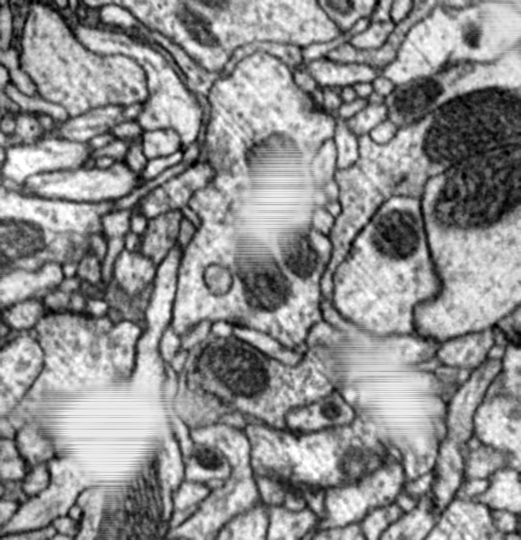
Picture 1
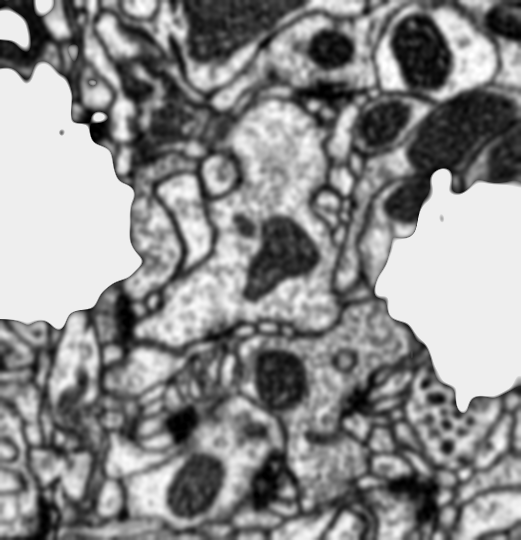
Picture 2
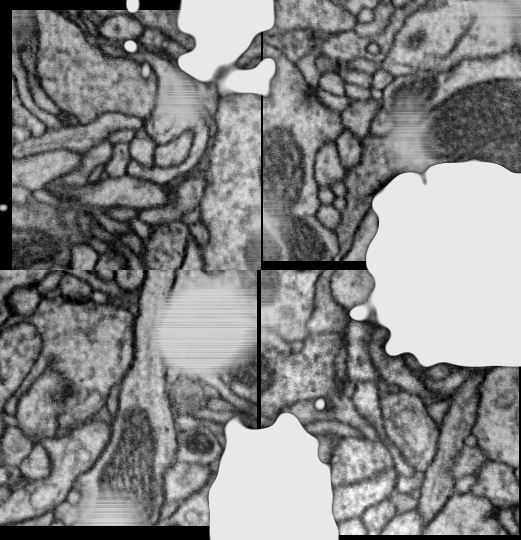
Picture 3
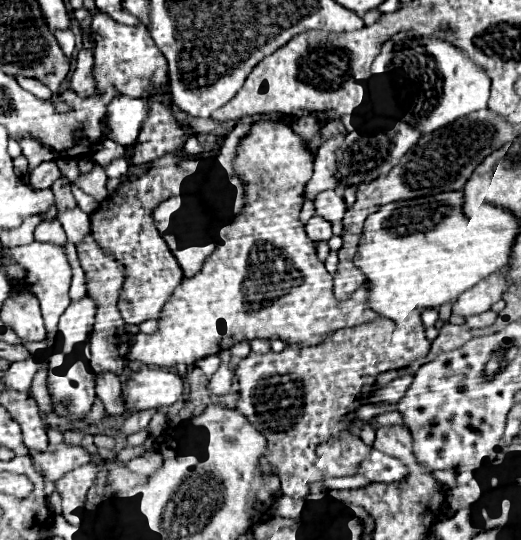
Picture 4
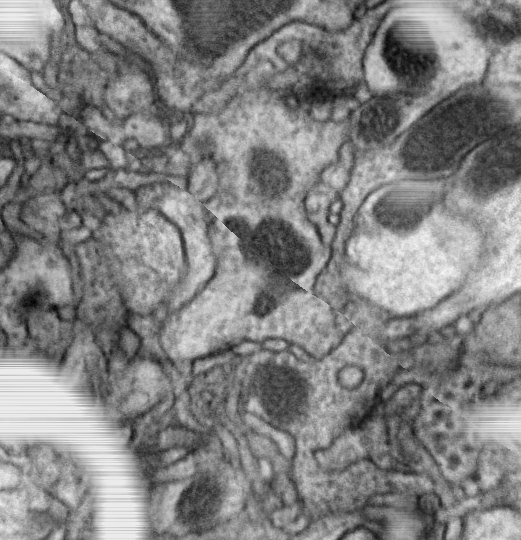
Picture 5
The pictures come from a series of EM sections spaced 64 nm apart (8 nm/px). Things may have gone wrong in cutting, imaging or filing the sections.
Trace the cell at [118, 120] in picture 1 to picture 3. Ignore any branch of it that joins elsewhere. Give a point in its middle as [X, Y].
[81, 139]

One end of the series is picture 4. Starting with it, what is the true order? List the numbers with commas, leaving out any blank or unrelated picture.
4, 2, 5, 3, 1

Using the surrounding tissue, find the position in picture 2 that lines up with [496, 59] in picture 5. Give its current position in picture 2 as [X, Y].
[507, 54]

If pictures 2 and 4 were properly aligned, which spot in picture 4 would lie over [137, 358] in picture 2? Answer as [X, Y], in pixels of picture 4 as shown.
[130, 379]

